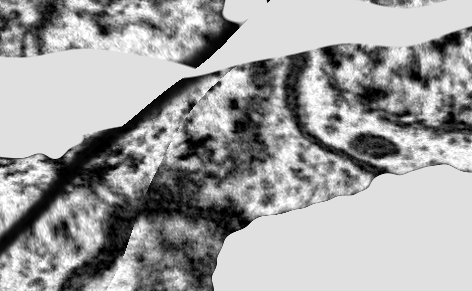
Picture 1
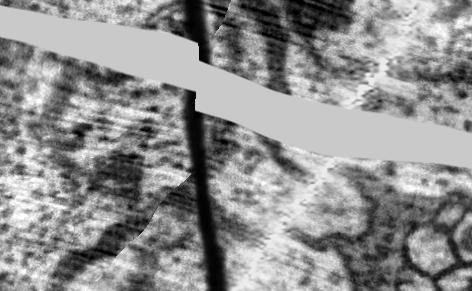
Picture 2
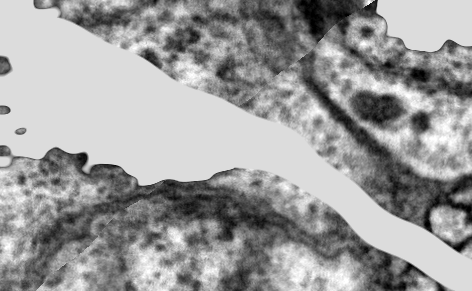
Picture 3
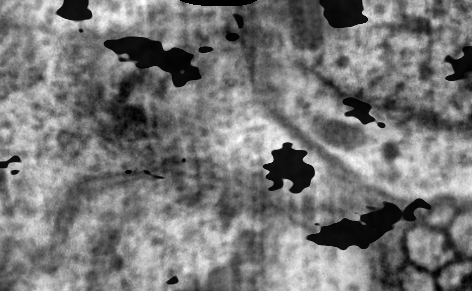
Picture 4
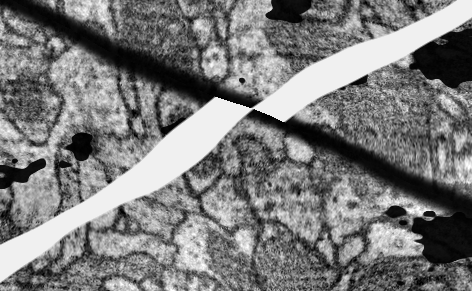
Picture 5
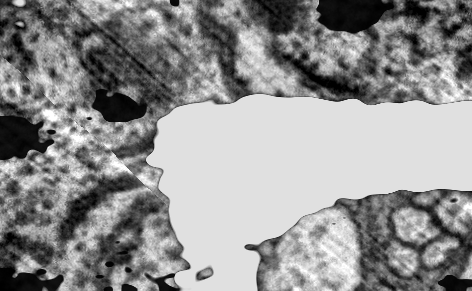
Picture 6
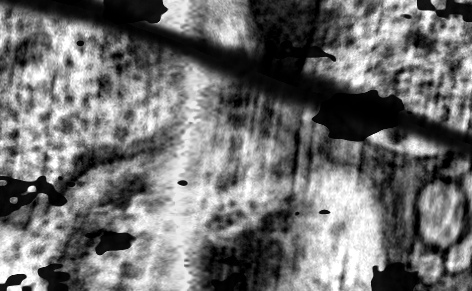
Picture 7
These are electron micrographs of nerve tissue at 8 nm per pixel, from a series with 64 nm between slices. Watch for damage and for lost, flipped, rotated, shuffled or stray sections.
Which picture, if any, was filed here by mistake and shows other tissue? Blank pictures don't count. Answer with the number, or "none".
5

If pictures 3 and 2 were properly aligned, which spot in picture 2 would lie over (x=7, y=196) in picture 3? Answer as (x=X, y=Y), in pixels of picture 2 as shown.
(x=21, y=212)

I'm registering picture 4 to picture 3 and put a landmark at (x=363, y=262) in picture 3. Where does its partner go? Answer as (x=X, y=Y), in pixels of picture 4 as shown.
(x=359, y=257)

